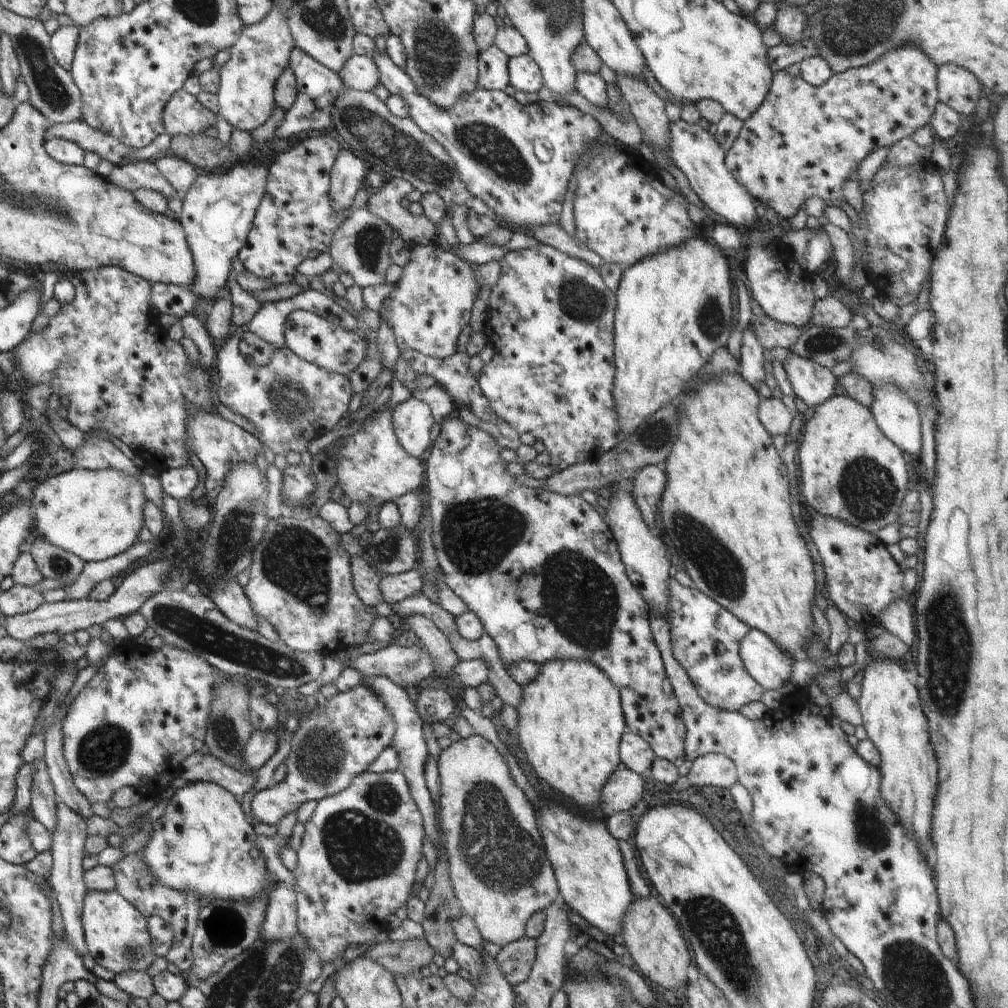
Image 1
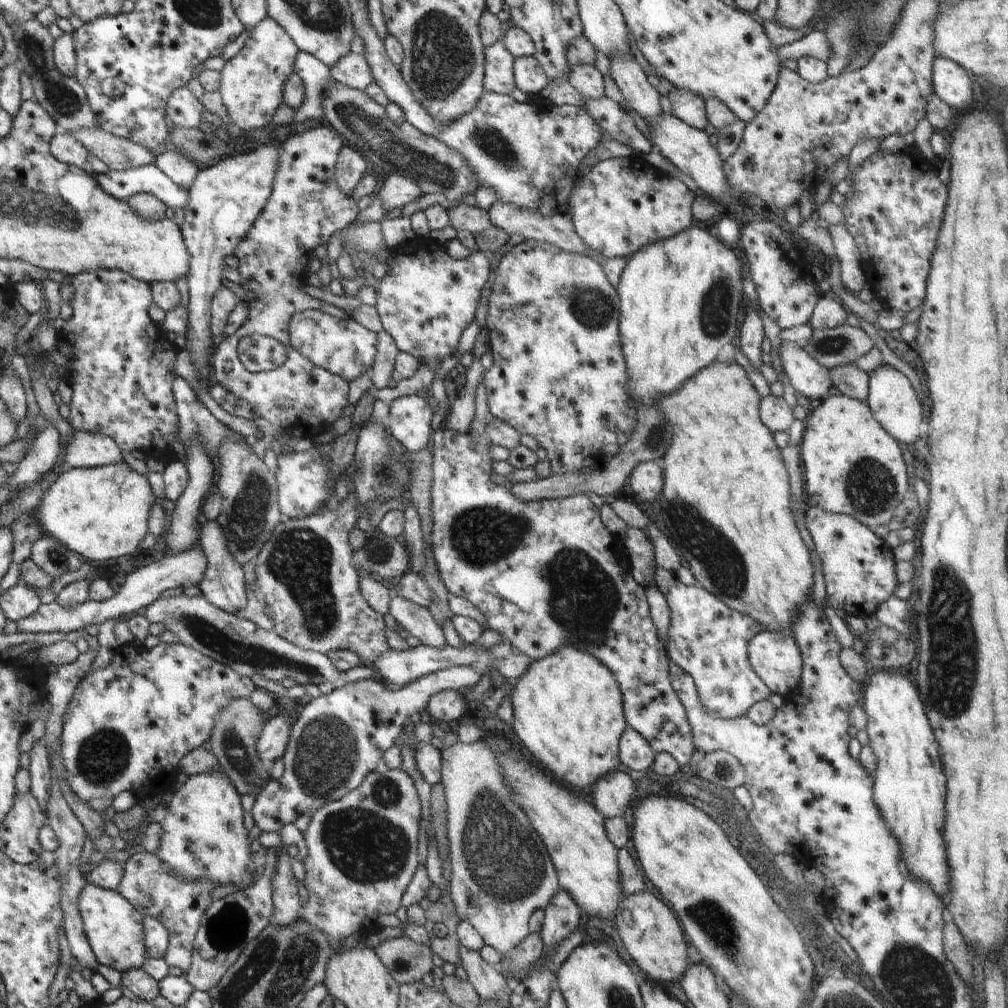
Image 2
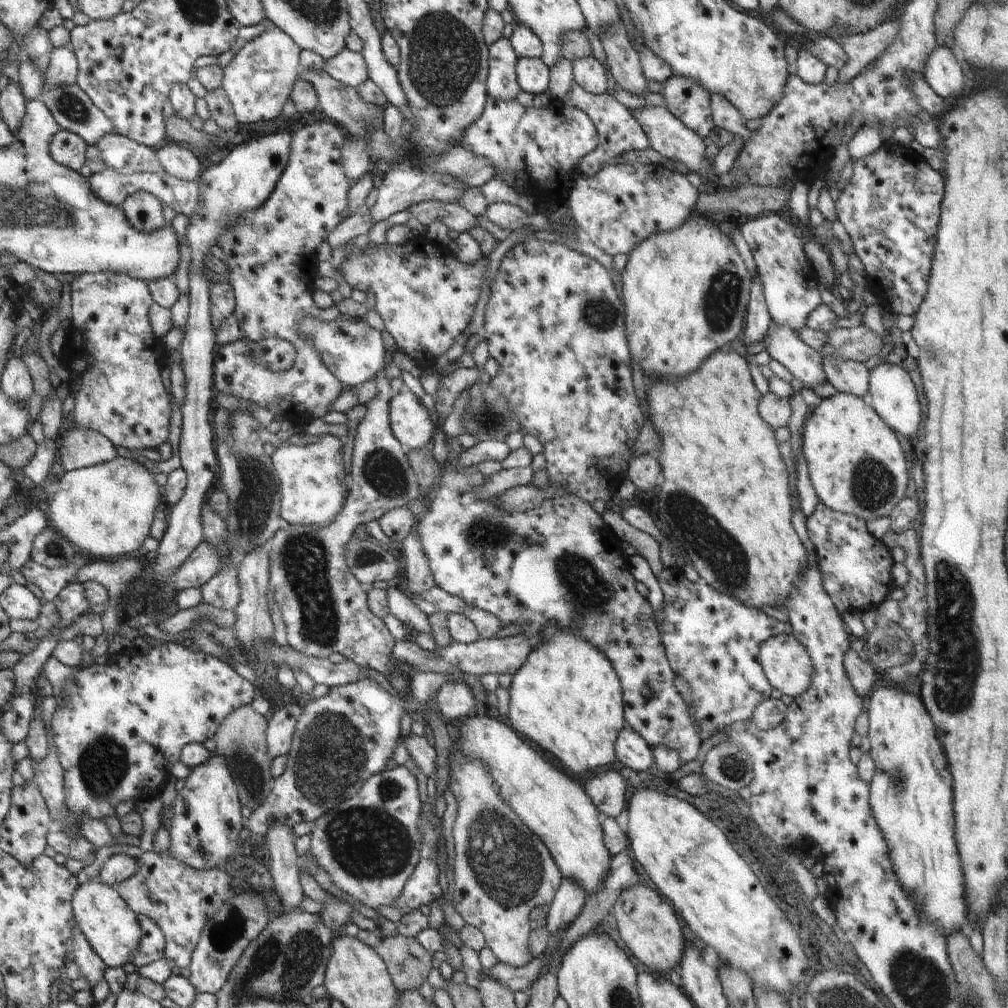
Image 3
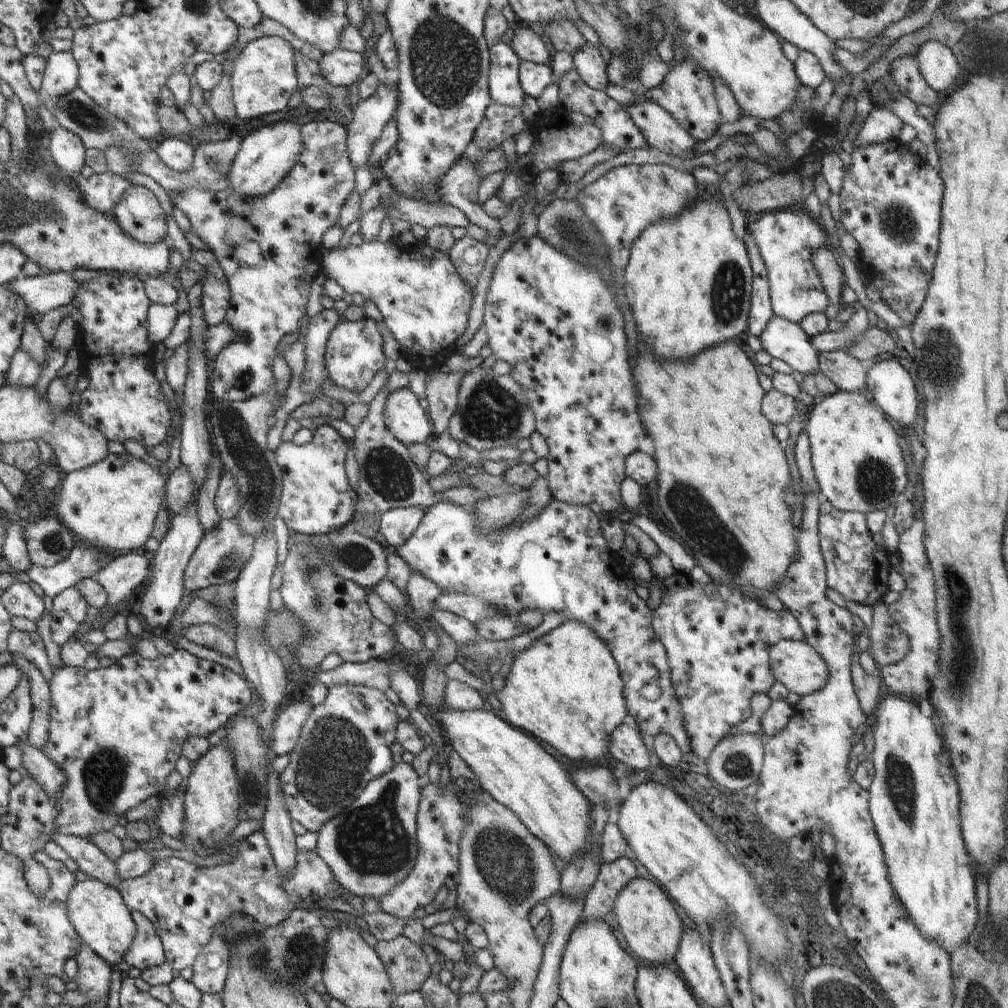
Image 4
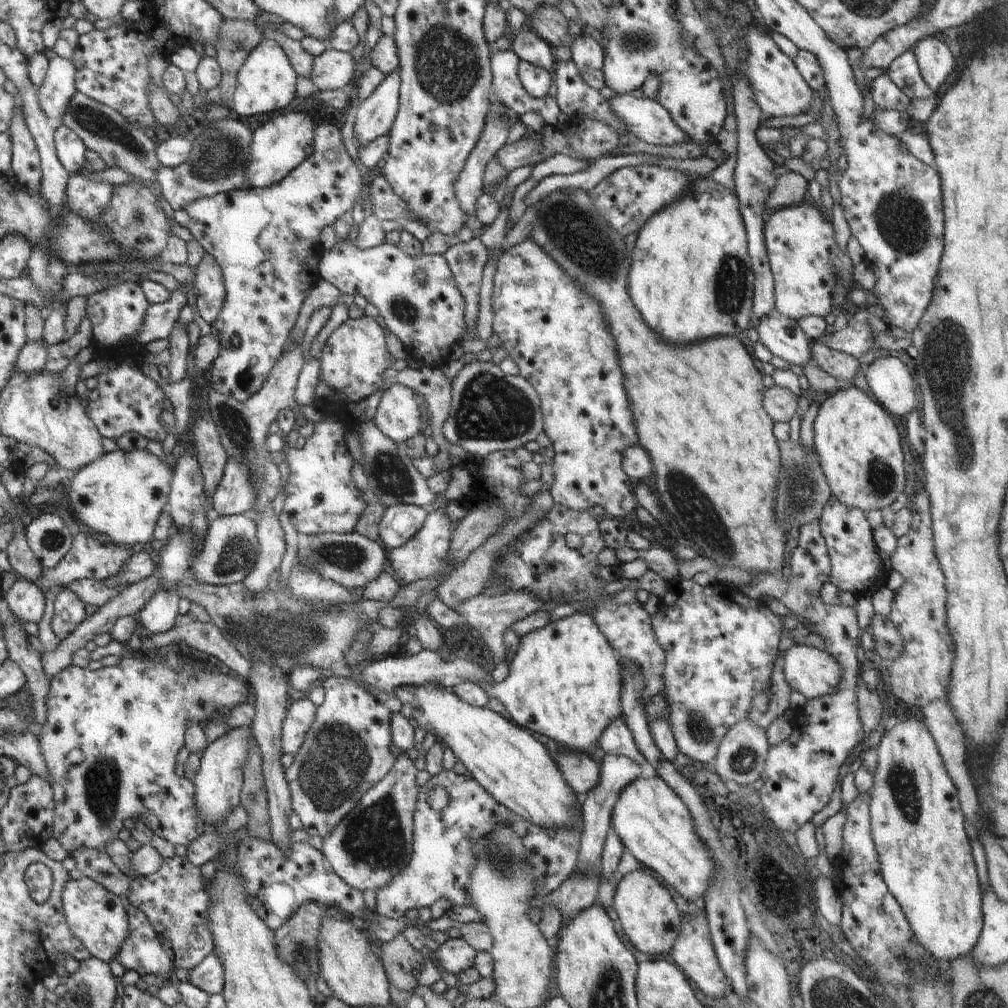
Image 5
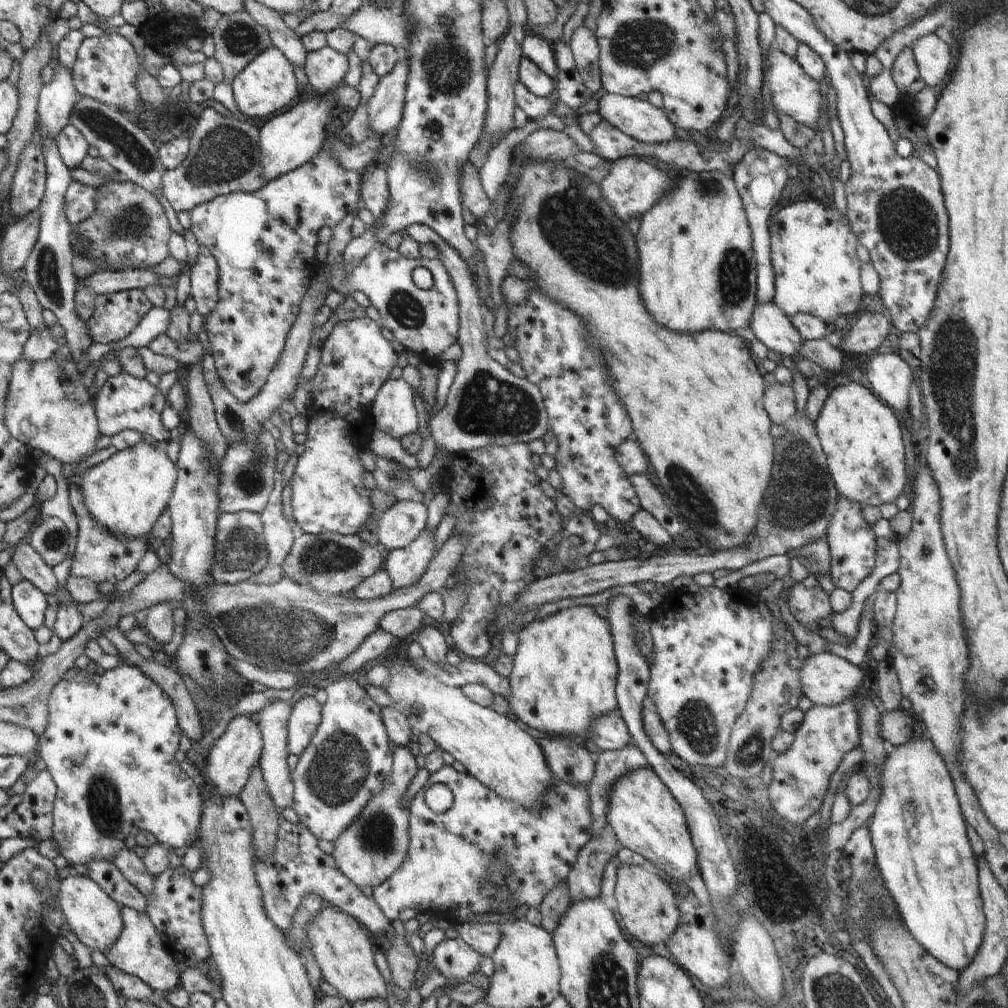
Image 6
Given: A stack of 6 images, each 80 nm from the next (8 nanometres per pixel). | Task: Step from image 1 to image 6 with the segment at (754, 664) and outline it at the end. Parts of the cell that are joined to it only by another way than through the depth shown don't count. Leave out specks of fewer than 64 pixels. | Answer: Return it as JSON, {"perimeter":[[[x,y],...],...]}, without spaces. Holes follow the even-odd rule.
{"perimeter":[[[834,653],[811,654],[803,661],[803,667],[799,669],[798,674],[803,694],[812,700],[814,705],[823,707],[840,705],[842,702],[852,699],[854,694],[864,691],[863,669]]]}

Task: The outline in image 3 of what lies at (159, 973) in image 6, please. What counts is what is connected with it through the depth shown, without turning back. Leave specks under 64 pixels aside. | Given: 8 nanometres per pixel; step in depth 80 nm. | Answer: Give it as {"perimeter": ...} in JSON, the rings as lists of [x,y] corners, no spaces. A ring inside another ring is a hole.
{"perimeter":[[[138,915],[137,918],[142,936],[140,936],[140,946],[138,946],[134,963],[137,967],[141,967],[165,957],[165,937],[162,930],[158,928],[158,924],[148,916]]]}

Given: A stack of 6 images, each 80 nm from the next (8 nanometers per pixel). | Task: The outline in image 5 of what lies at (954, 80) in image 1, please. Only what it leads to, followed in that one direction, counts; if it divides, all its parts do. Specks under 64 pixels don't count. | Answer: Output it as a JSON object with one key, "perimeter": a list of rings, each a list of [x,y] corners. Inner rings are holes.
{"perimeter":[[[938,36],[924,37],[914,46],[919,71],[924,82],[934,91],[940,90],[956,68],[956,58]]]}

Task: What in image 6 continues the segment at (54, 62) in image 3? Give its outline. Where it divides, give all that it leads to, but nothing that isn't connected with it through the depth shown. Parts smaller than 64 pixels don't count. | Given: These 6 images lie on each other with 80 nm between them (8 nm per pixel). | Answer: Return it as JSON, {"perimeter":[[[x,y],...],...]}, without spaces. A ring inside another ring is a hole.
{"perimeter":[[[55,62],[54,76],[39,92],[38,120],[31,140],[41,150],[45,137],[54,139],[69,124],[74,105],[81,99],[72,80],[70,68]]]}

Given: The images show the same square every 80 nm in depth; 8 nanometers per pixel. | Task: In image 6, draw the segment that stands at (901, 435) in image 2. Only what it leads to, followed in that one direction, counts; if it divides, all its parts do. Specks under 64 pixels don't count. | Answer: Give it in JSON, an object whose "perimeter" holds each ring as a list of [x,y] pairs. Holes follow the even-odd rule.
{"perimeter":[[[874,352],[868,355],[866,362],[866,374],[872,385],[872,391],[880,397],[892,410],[902,413],[908,408],[908,389],[912,382],[912,370],[910,365],[896,353],[879,353]]]}

